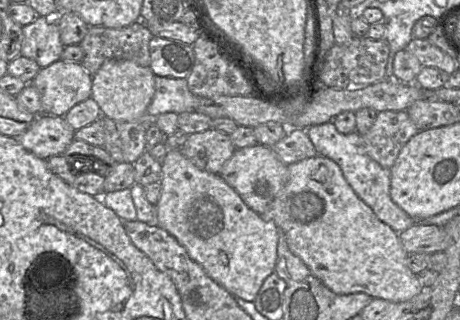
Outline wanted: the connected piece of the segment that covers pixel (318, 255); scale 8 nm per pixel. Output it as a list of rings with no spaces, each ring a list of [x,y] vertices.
[[[317,155],[315,157],[312,157],[312,158],[307,158],[307,159],[304,159],[300,162],[297,162],[297,163],[294,163],[294,164],[290,164],[288,165],[288,180],[287,180],[287,183],[285,184],[285,186],[283,187],[282,191],[278,194],[278,196],[274,199],[274,201],[271,203],[269,209],[264,213],[264,214],[261,214],[261,216],[266,220],[266,221],[269,221],[269,222],[272,222],[274,225],[277,226],[278,228],[278,236],[279,236],[279,231],[281,231],[284,236],[285,236],[285,239],[288,243],[288,246],[289,246],[289,249],[290,251],[295,254],[296,256],[298,256],[302,261],[303,263],[308,267],[308,269],[311,271],[311,273],[324,285],[326,286],[329,290],[331,290],[333,293],[335,294],[338,294],[338,295],[347,295],[347,294],[352,294],[352,293],[365,293],[365,294],[368,294],[369,296],[371,296],[372,298],[378,298],[378,299],[383,299],[383,300],[387,300],[387,301],[390,301],[390,302],[395,302],[395,303],[398,303],[398,302],[406,302],[410,299],[412,299],[413,297],[415,297],[416,295],[418,295],[423,286],[420,284],[416,274],[414,274],[409,266],[408,266],[408,253],[404,250],[402,244],[401,244],[401,241],[399,239],[399,233],[395,232],[394,230],[392,230],[387,224],[383,223],[381,220],[379,220],[377,218],[377,216],[374,214],[374,212],[372,211],[372,209],[366,205],[356,194],[355,192],[353,191],[353,189],[350,187],[350,185],[346,182],[343,174],[342,174],[342,171],[340,169],[340,167],[331,159],[325,157],[325,156],[322,156],[322,155]]]

